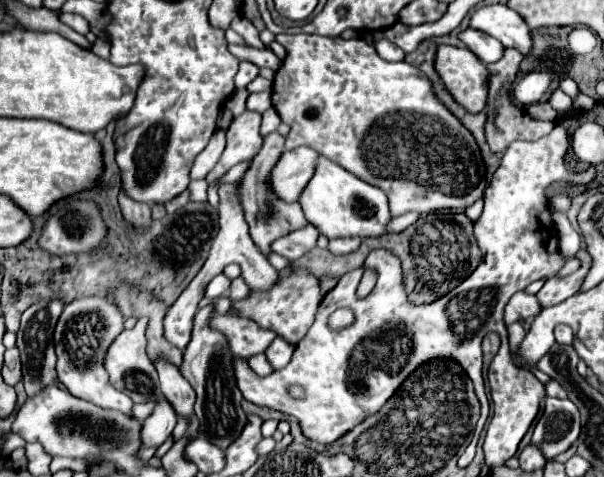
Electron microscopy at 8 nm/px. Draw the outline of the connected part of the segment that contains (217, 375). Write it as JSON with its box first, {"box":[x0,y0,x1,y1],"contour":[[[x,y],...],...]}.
{"box":[180,306,248,444],"contour":[[[212,306],[200,308],[196,312],[192,338],[184,350],[184,362],[180,370],[196,392],[194,412],[200,420],[200,436],[204,436],[208,442],[214,442],[214,444],[230,444],[234,442],[234,438],[238,438],[238,434],[246,426],[248,416],[240,406],[242,392],[236,388],[236,382],[234,382],[234,372],[230,362],[232,352],[228,350],[226,338],[220,332],[214,332],[208,328],[208,320],[212,318],[212,312],[214,312]]]}

